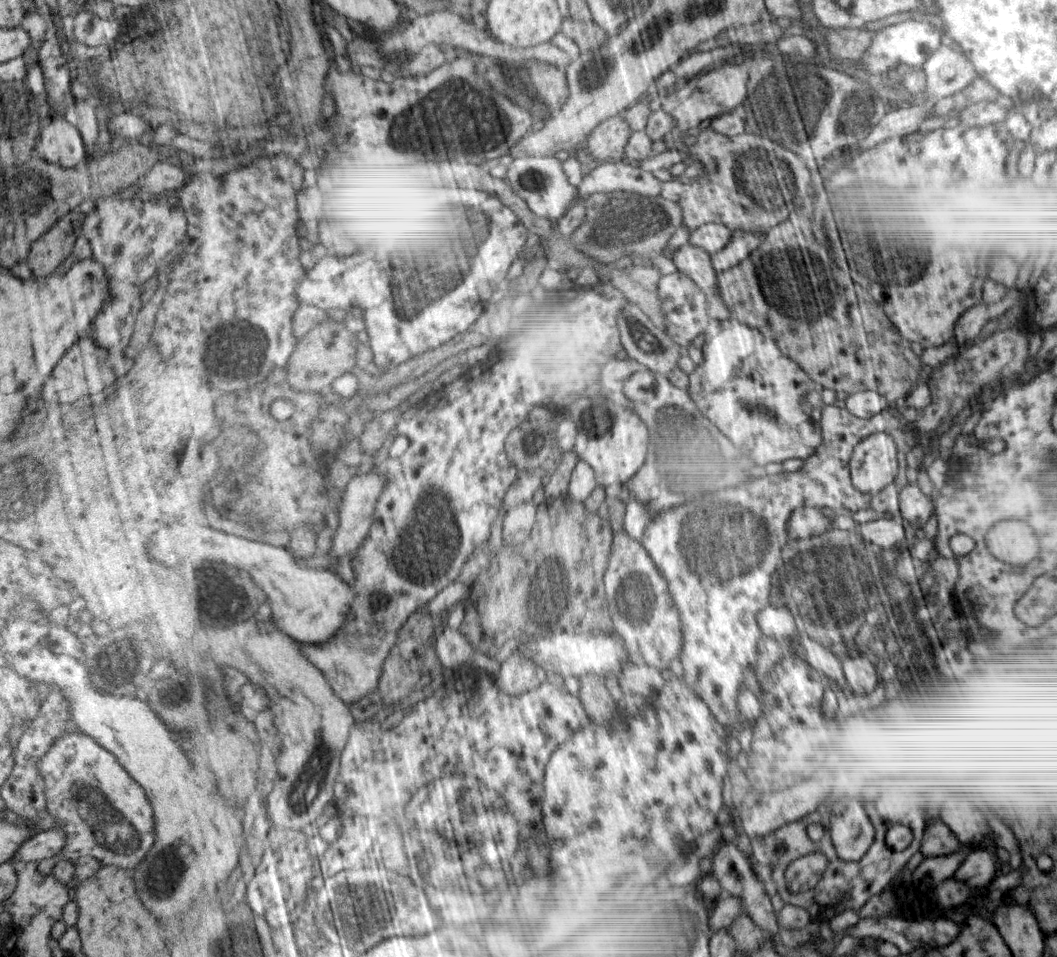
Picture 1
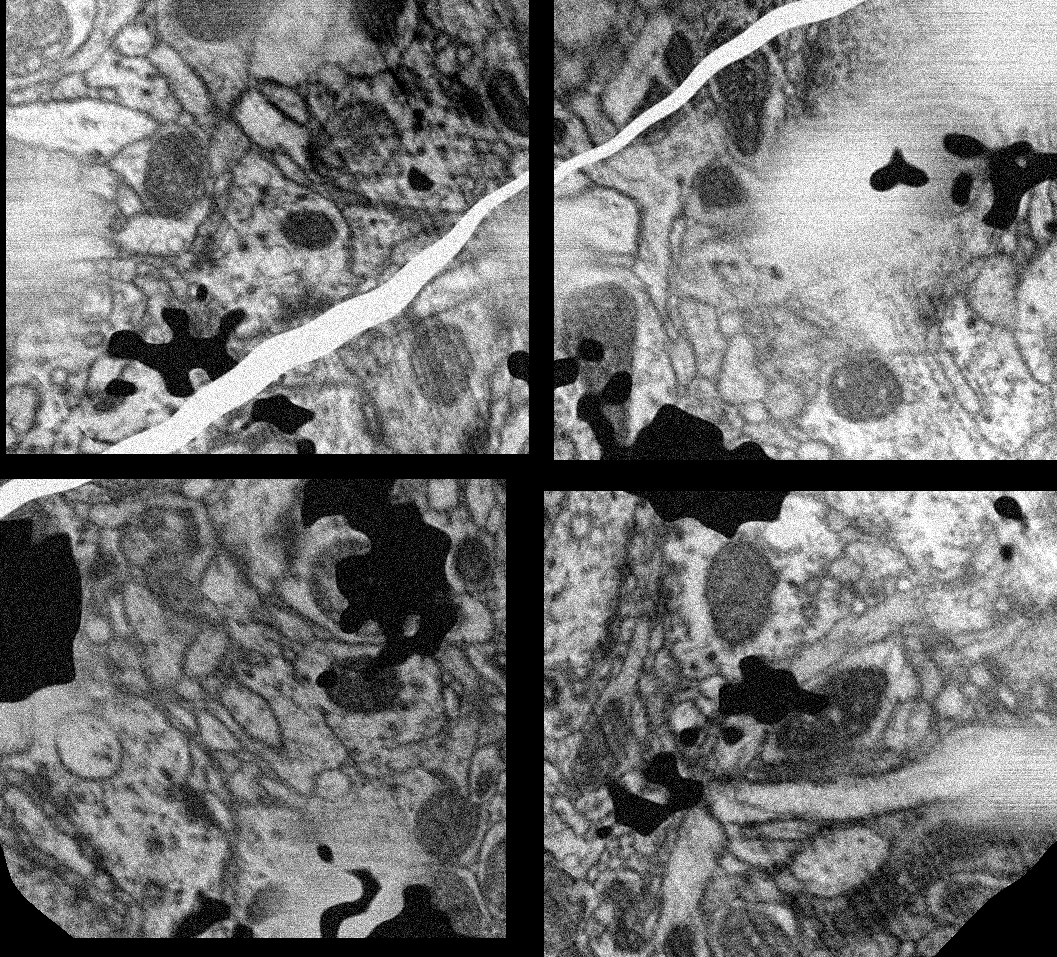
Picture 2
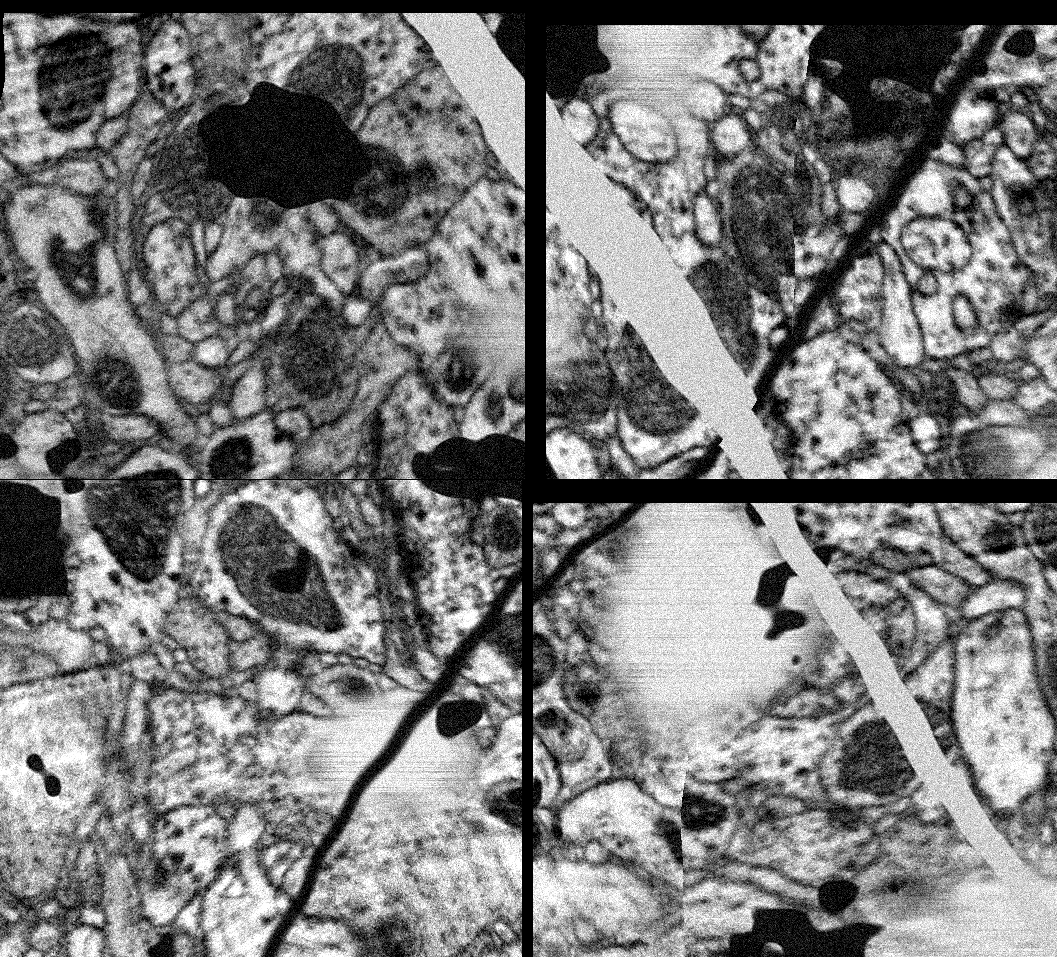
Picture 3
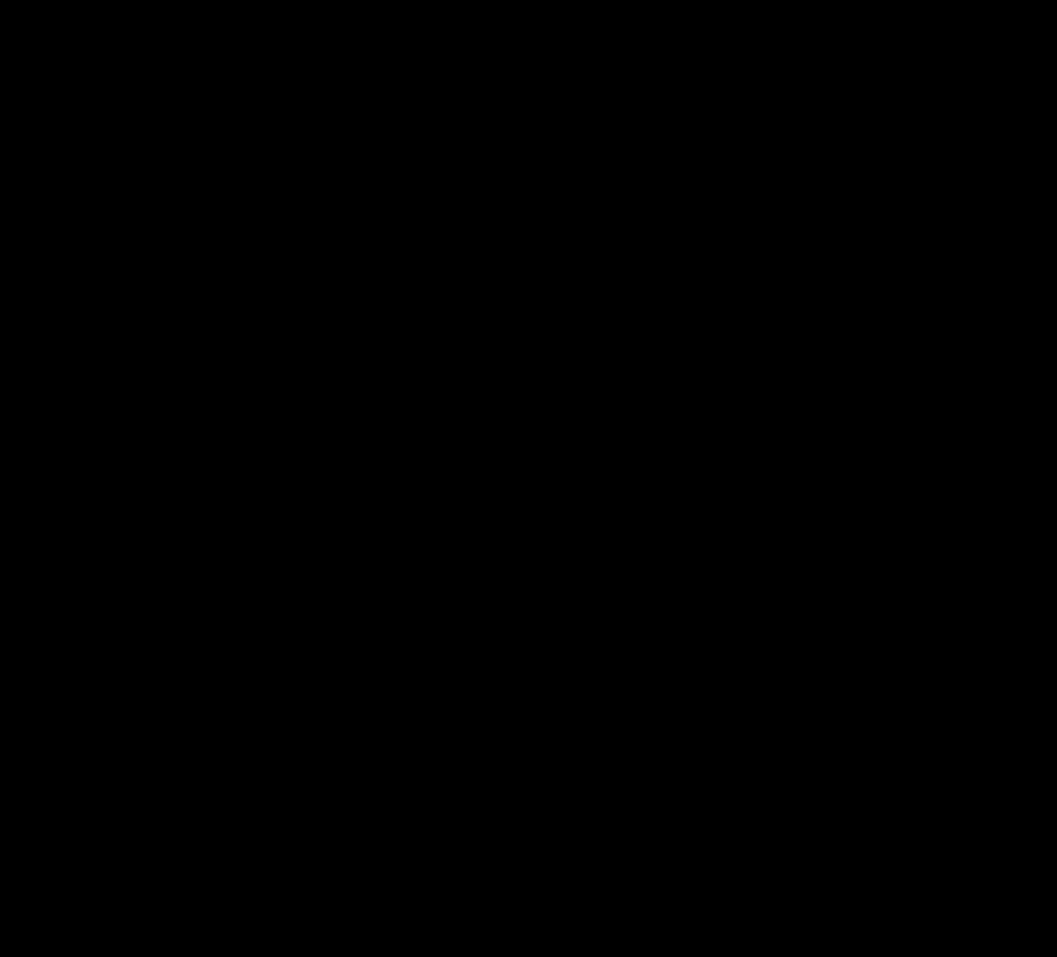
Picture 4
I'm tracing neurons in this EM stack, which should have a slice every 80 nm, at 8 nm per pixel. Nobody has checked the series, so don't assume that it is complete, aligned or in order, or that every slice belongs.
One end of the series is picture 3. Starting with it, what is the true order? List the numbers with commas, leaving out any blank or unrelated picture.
3, 1, 2

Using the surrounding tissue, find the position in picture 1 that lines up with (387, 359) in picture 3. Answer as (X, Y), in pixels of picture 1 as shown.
(635, 280)

